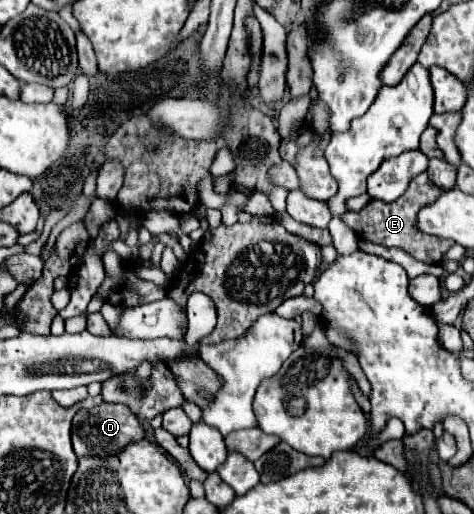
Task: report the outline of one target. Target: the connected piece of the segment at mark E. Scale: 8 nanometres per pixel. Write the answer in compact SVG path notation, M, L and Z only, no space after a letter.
M423 172L423 174L419 174L419 176L415 176L411 180L409 188L405 190L405 194L399 200L389 202L389 204L381 202L381 200L371 200L361 212L345 212L341 218L363 240L369 240L369 242L375 242L375 244L383 244L383 246L389 246L389 248L403 248L413 258L417 258L417 260L421 260L425 264L439 264L441 258L443 258L443 254L455 242L423 234L423 232L419 232L415 228L415 218L417 218L419 208L423 208L425 204L431 204L439 194L441 194L441 190L435 184L431 184L431 180L427 178L427 174Z

